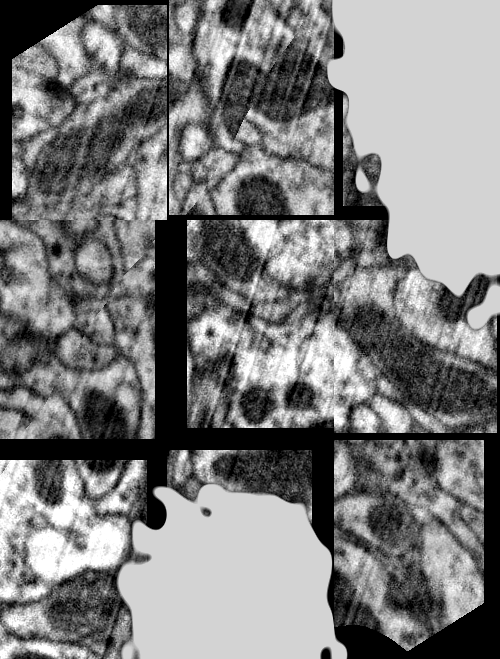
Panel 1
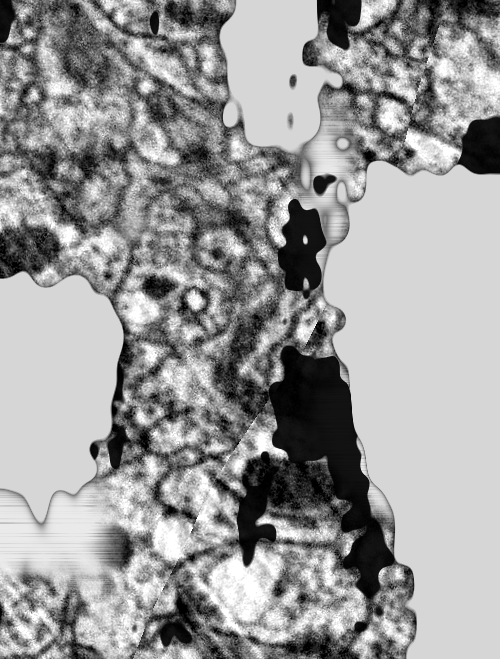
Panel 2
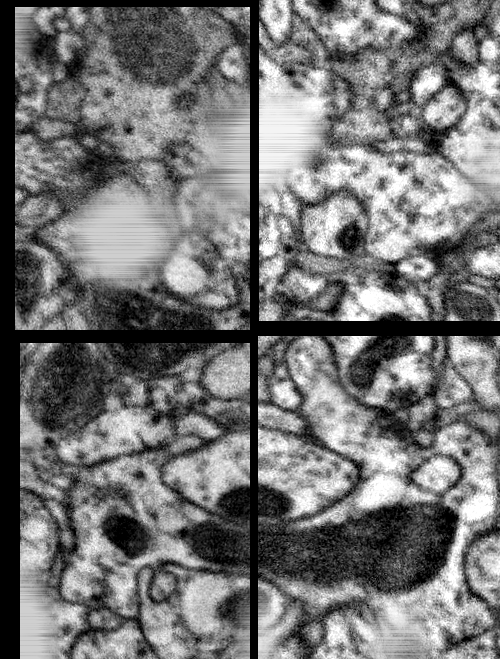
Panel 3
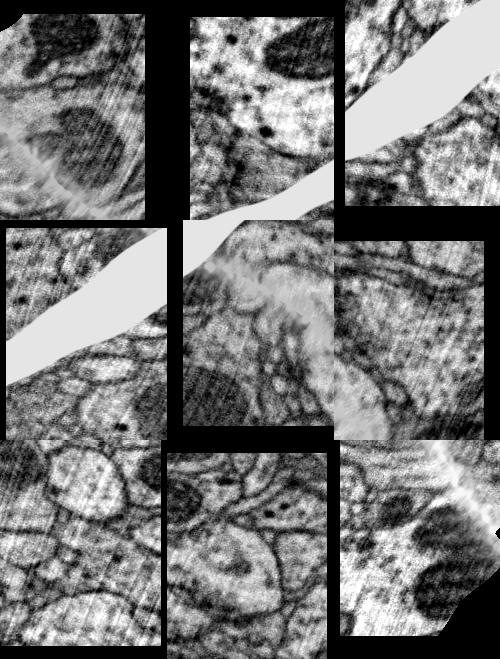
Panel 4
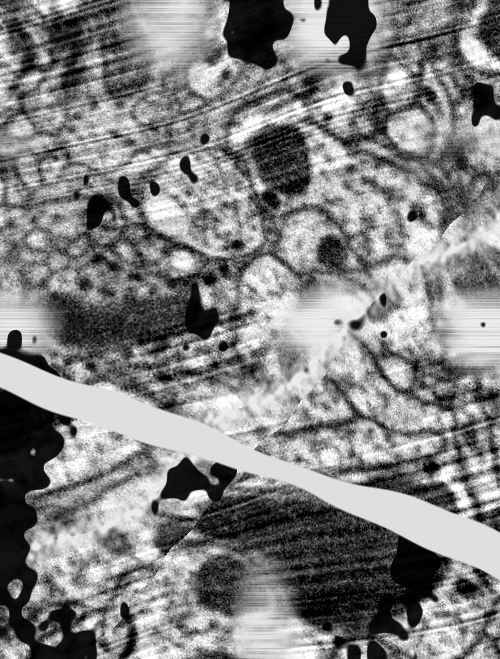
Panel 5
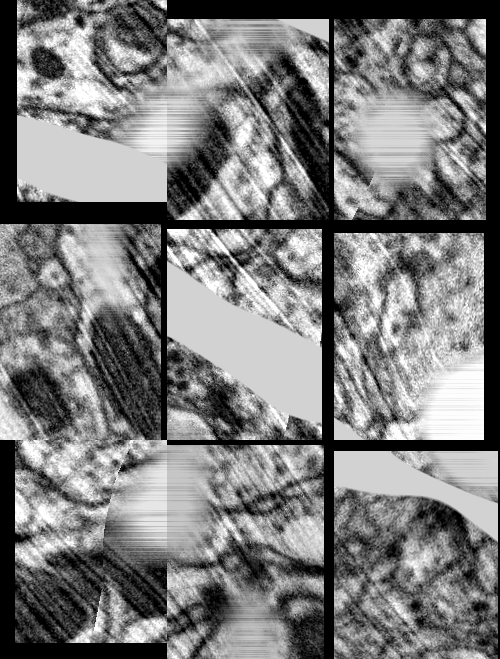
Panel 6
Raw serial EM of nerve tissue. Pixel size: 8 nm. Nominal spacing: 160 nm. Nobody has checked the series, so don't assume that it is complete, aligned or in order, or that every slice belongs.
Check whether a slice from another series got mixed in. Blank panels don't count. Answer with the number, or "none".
4

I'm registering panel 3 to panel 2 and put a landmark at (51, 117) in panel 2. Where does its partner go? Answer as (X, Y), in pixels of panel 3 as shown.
(109, 86)

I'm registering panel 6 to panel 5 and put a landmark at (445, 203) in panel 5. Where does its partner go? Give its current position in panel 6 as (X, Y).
(467, 172)

